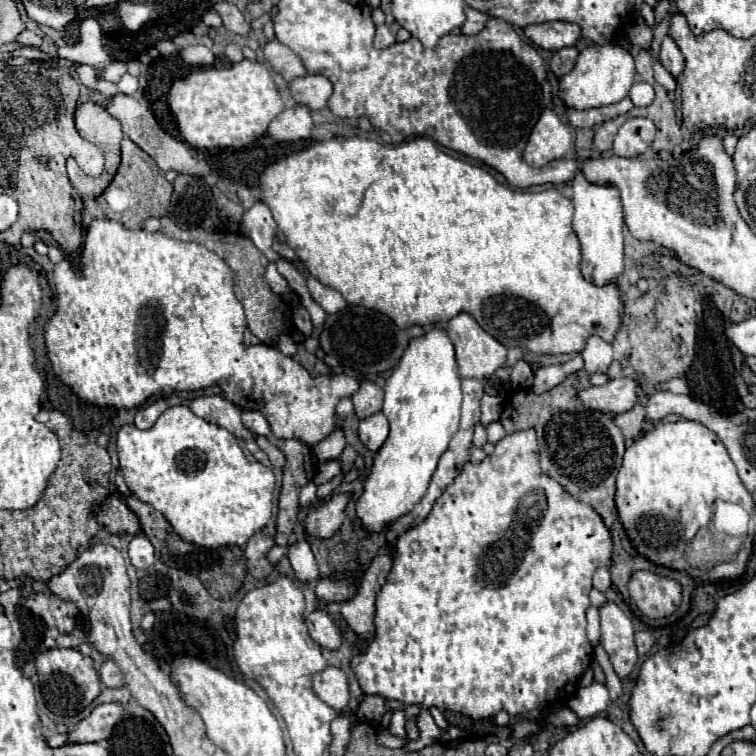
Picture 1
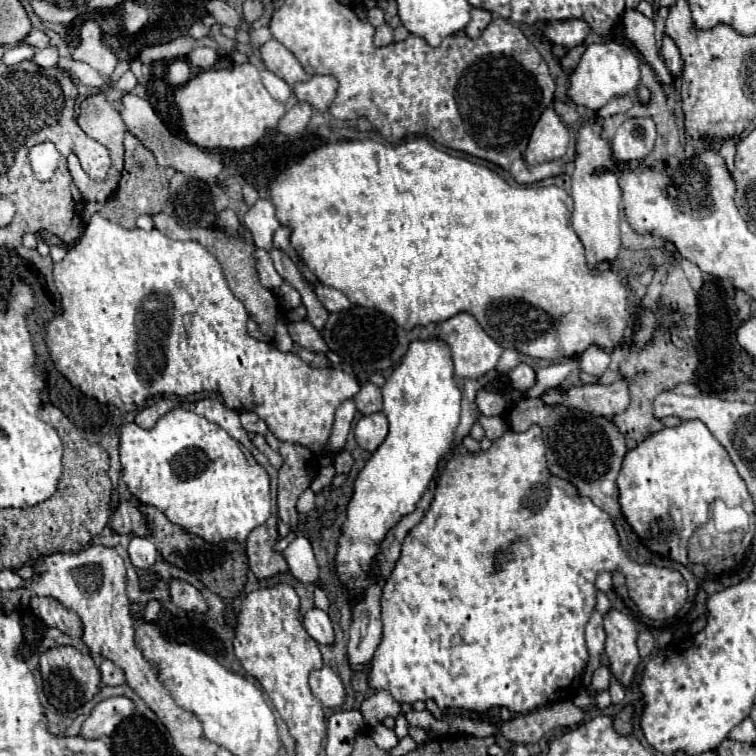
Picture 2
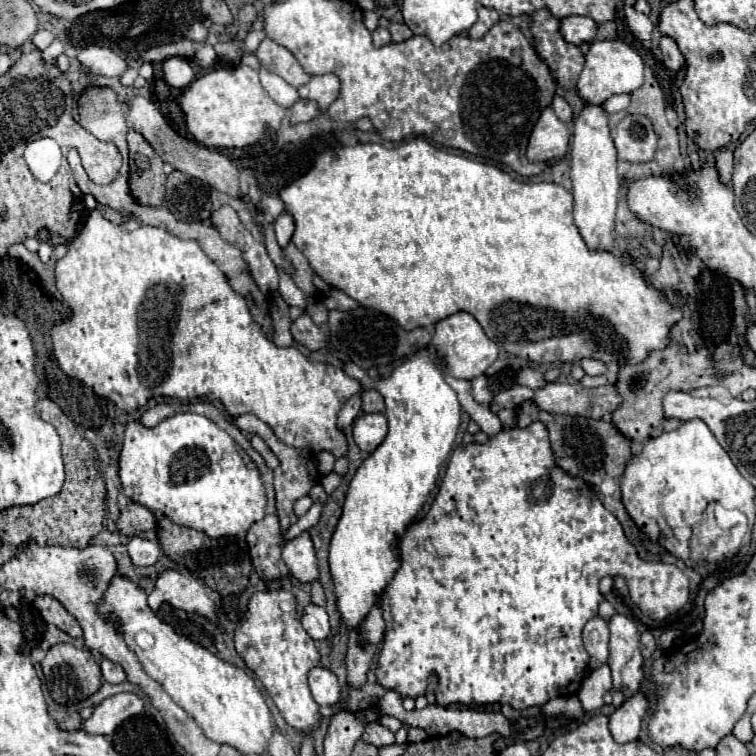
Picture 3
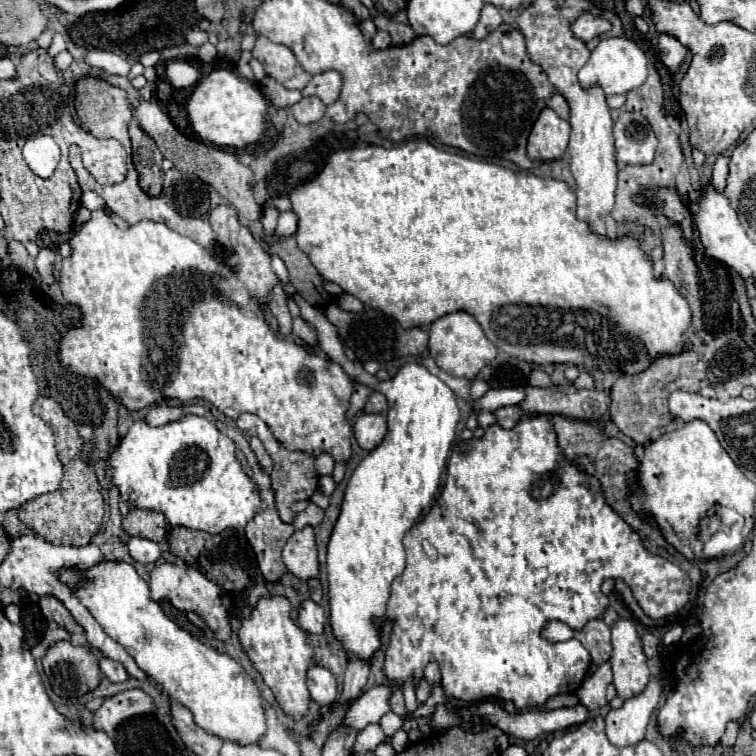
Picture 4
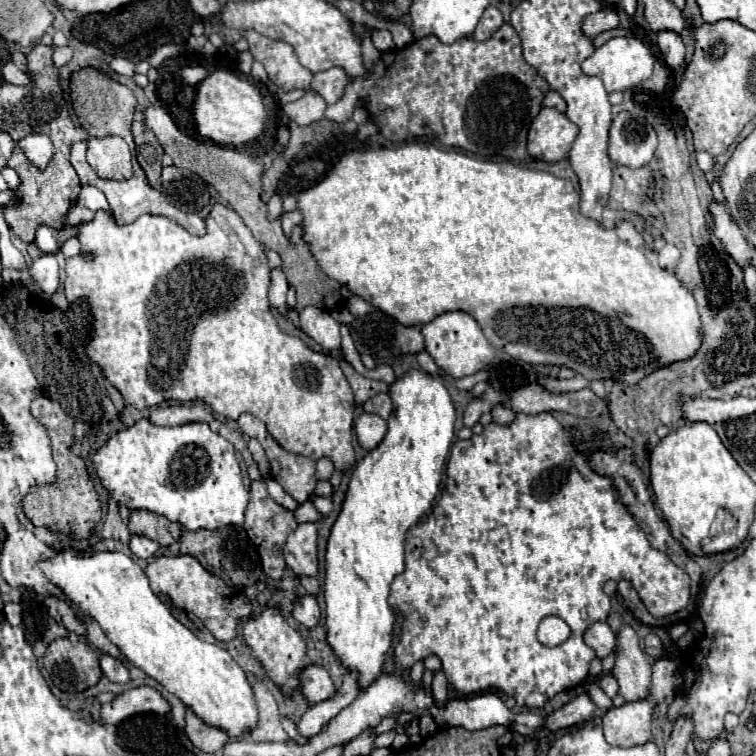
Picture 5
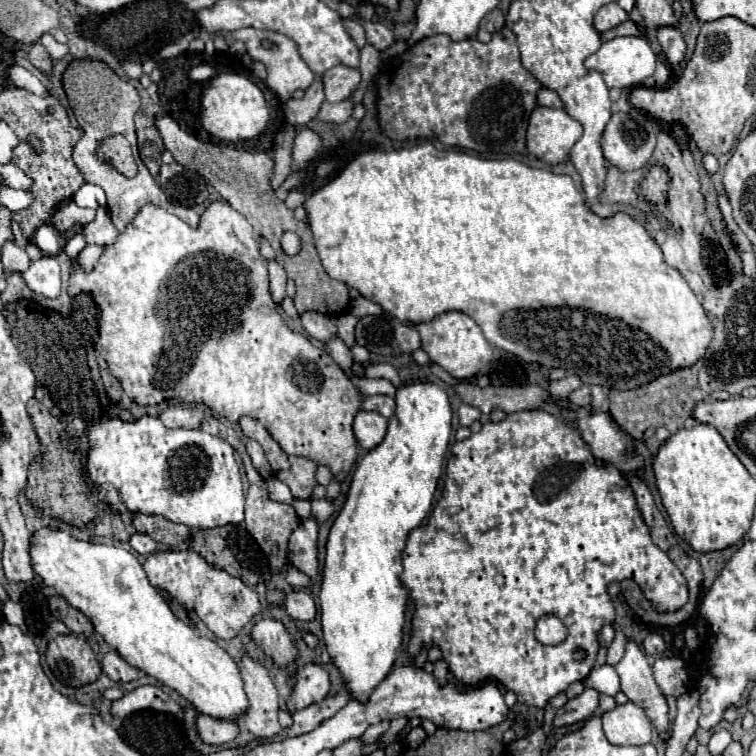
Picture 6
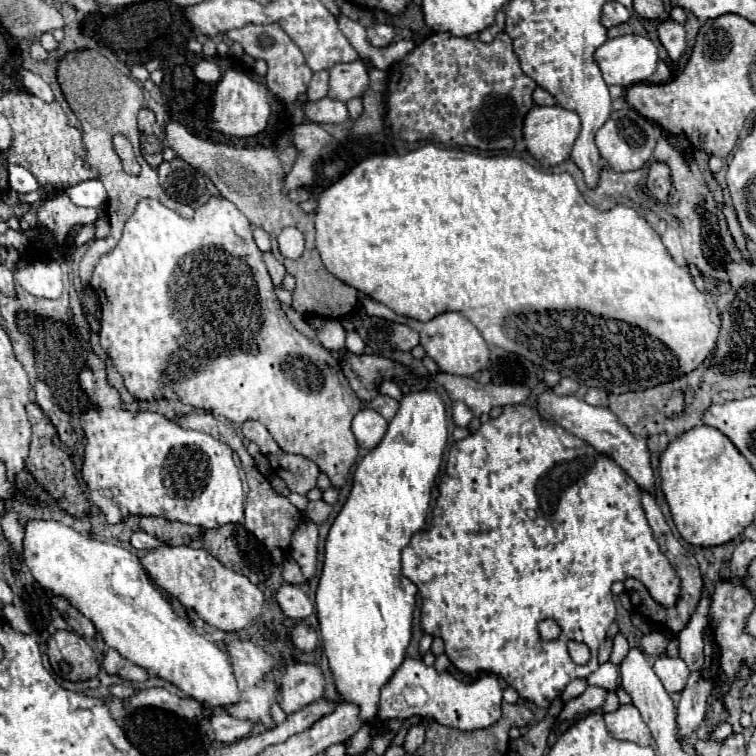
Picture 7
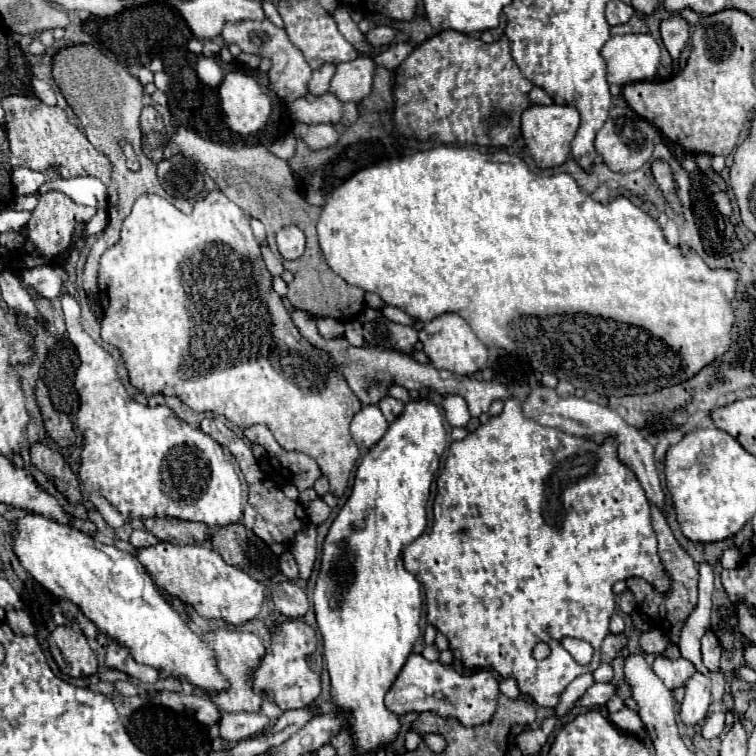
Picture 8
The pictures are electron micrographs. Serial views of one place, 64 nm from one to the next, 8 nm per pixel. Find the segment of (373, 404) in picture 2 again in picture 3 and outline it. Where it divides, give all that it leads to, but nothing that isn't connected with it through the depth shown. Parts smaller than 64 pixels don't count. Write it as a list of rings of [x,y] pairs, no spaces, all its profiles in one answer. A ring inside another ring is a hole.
[[[376,390],[362,392],[362,410],[364,412],[384,412],[384,398]]]

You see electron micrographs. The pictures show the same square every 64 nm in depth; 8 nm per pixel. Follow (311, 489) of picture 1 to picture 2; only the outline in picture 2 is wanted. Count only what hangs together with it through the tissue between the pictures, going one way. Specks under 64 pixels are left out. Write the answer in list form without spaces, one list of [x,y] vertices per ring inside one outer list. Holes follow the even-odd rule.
[[[308,488],[308,490],[304,490],[304,492],[302,492],[302,496],[298,498],[296,510],[298,510],[298,514],[300,514],[300,516],[304,516],[304,514],[308,514],[312,508],[314,508],[314,492]]]

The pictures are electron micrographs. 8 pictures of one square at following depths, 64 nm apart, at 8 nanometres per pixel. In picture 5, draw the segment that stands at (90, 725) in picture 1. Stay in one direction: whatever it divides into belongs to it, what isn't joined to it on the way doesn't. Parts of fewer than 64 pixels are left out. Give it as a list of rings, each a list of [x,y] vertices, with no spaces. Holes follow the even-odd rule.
[[[140,686],[134,690],[126,690],[118,694],[112,702],[102,706],[102,722],[104,724],[118,724],[124,718],[140,712],[156,712],[166,714],[170,712],[168,700],[150,686]]]

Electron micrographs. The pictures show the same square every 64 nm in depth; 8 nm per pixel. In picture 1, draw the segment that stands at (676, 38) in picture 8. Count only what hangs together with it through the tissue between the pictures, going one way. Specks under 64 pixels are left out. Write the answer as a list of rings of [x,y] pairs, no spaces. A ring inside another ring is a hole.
[[[666,36],[664,42],[662,42],[662,50],[660,50],[660,62],[662,66],[672,74],[672,76],[678,76],[684,68],[684,56],[680,52],[680,48],[676,46],[676,42]]]

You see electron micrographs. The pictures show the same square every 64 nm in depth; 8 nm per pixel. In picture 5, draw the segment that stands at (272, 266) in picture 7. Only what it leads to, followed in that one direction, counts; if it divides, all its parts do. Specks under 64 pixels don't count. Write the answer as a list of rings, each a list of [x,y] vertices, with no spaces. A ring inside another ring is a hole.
[[[272,268],[270,278],[272,278],[272,284],[270,284],[270,290],[268,290],[270,306],[286,316],[286,292],[288,292],[286,276],[284,276],[284,272],[280,268]]]

